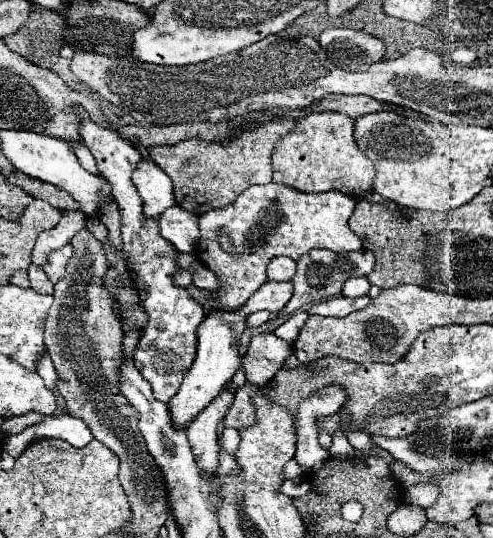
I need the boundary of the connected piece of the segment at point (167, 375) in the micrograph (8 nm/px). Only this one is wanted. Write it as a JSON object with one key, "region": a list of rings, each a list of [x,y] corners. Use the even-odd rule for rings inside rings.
{"region":[[[82,108],[80,114],[82,114],[82,126],[80,126],[82,142],[94,154],[102,176],[110,180],[112,192],[120,206],[122,242],[128,258],[128,268],[134,272],[134,282],[138,288],[140,302],[144,304],[150,316],[148,326],[144,328],[144,334],[136,346],[134,366],[150,382],[154,396],[162,402],[168,402],[178,392],[180,382],[184,380],[186,372],[194,362],[196,326],[204,320],[204,308],[196,298],[190,296],[188,288],[180,288],[172,280],[174,274],[178,274],[182,268],[178,266],[178,254],[176,254],[178,250],[160,236],[160,226],[158,226],[160,216],[154,218],[144,216],[142,200],[138,198],[140,194],[132,182],[132,172],[142,162],[140,152],[130,148],[130,144],[126,144],[124,140],[120,140],[115,130],[92,122]]]}

